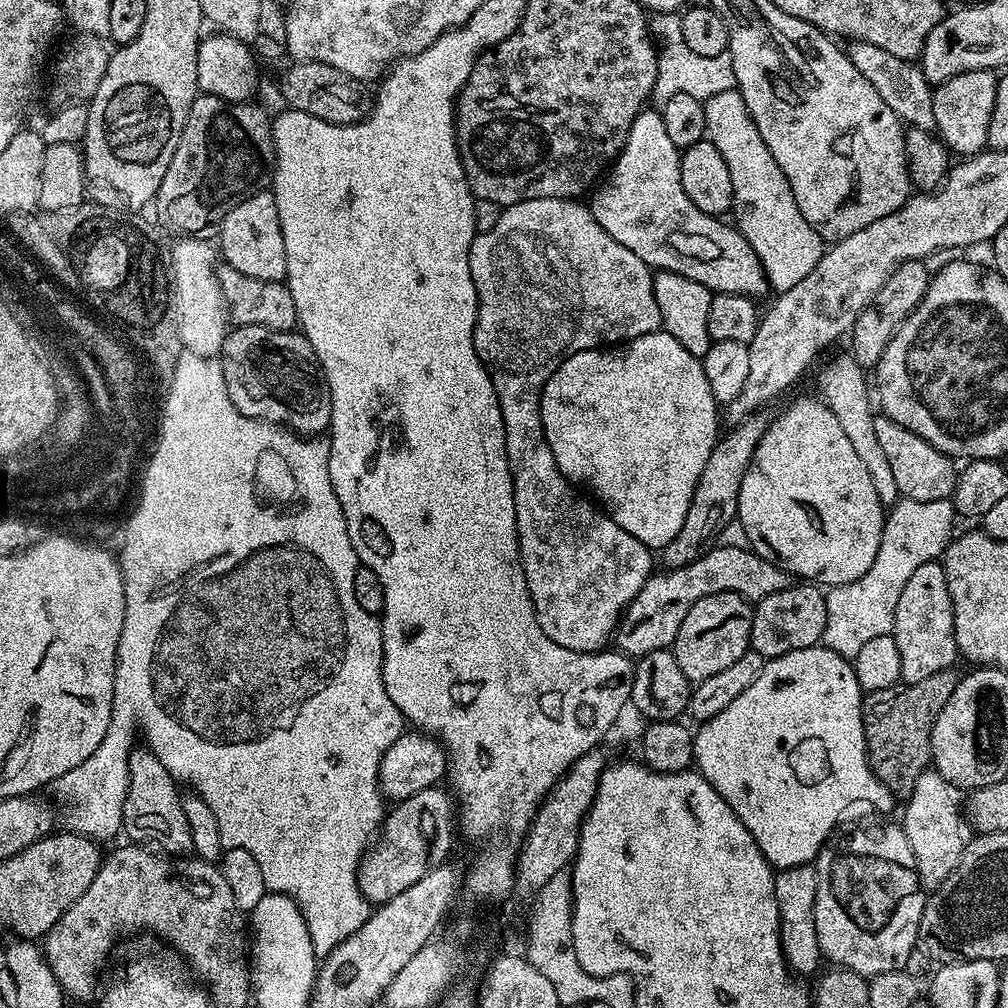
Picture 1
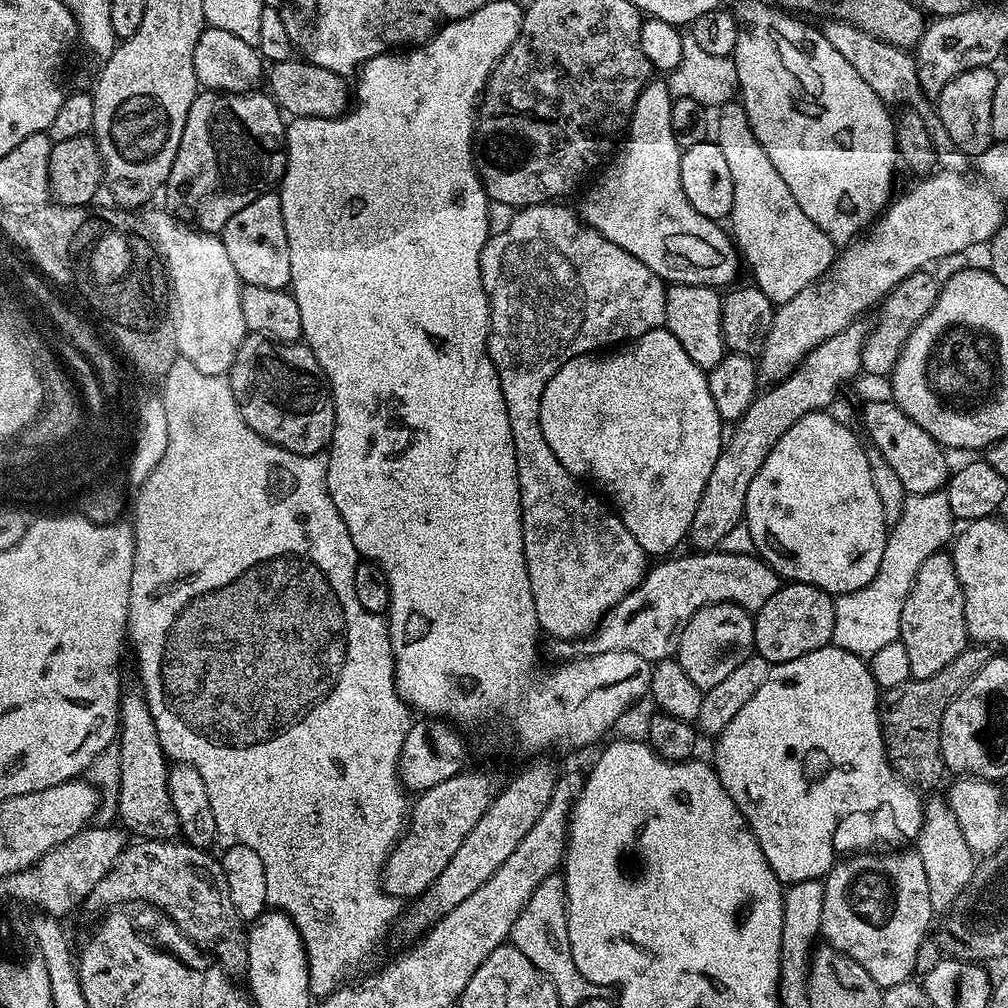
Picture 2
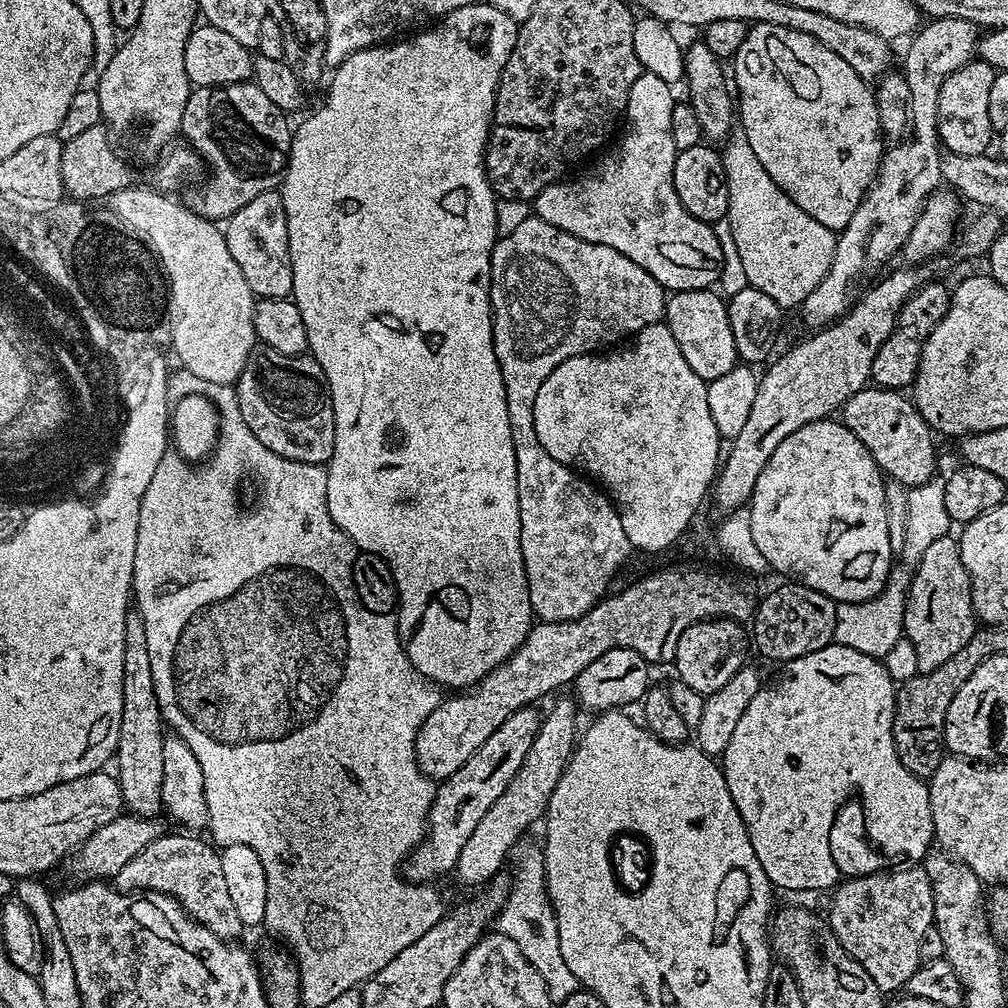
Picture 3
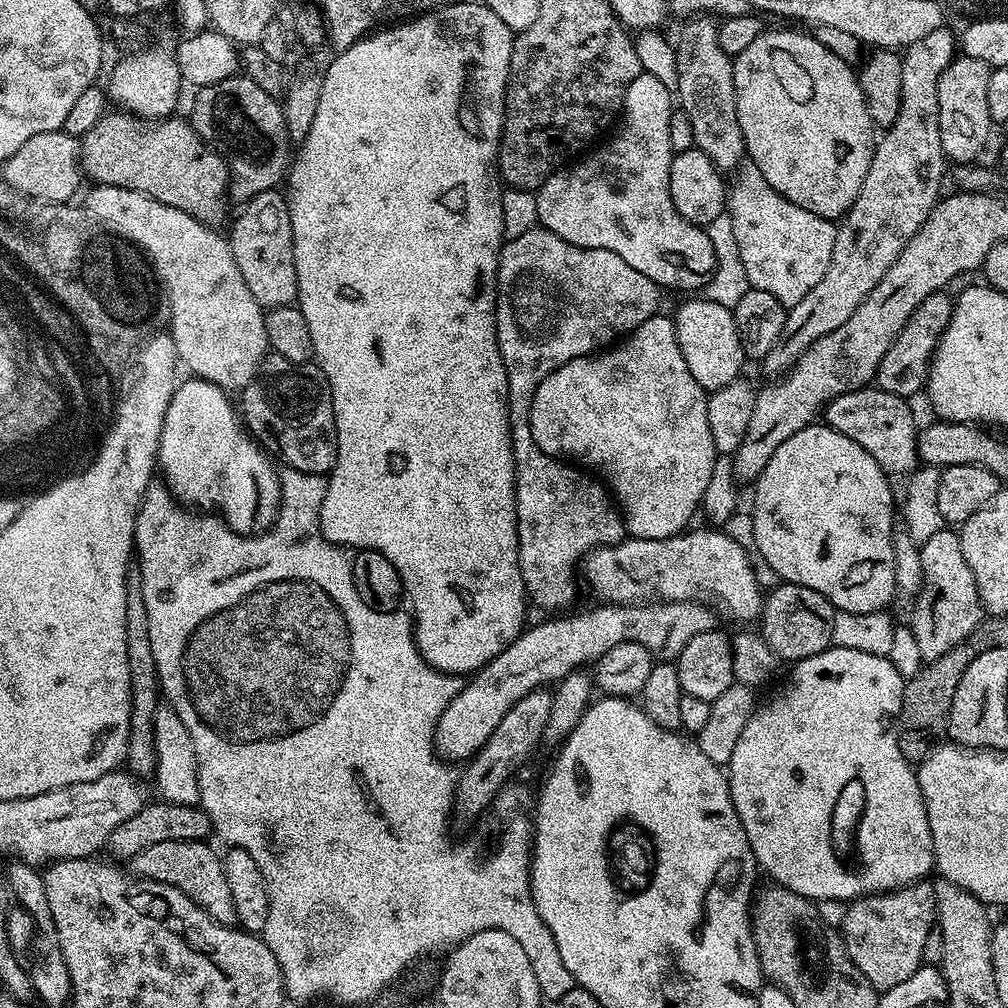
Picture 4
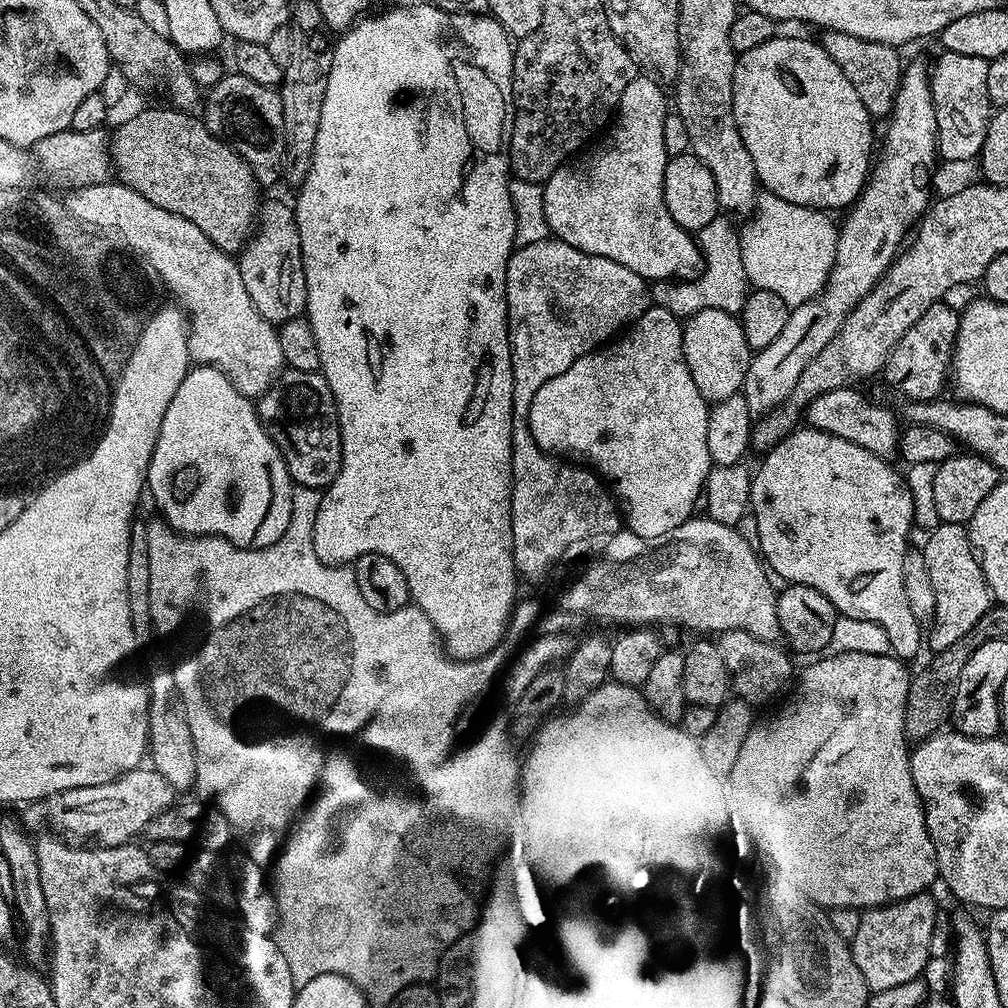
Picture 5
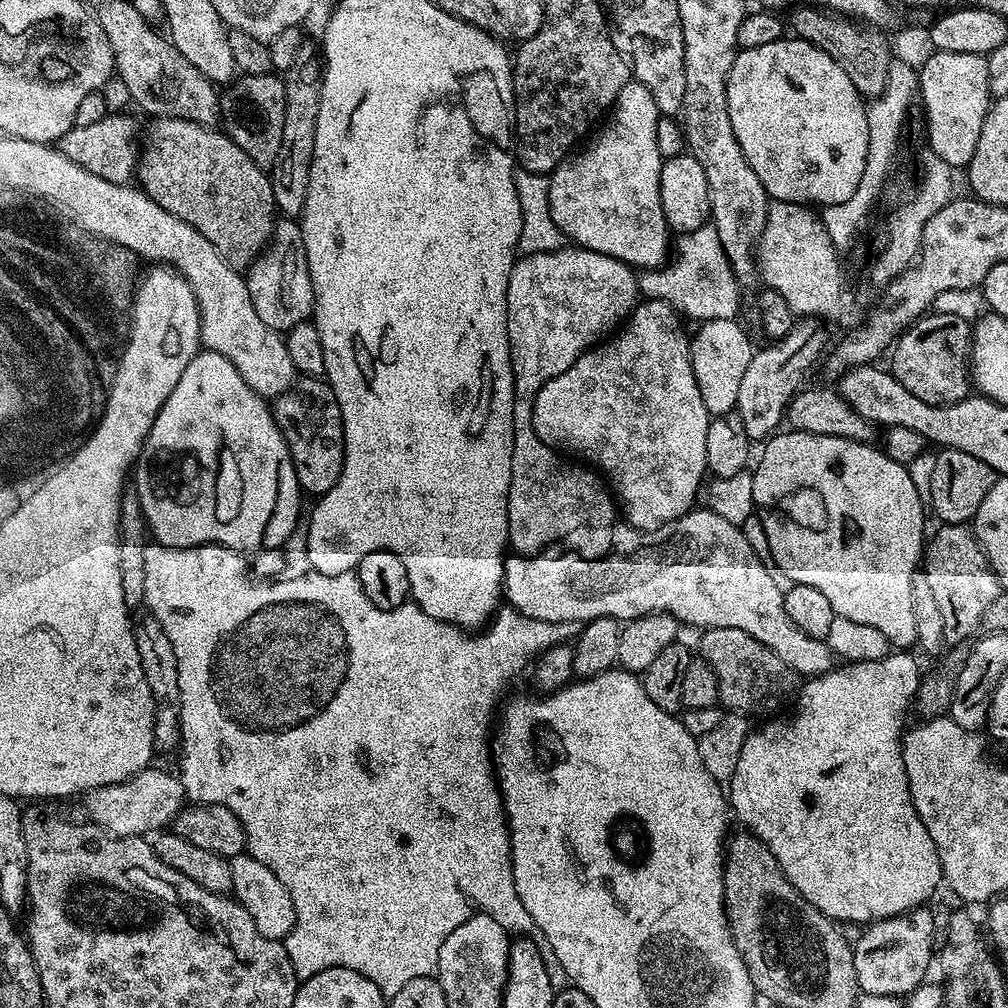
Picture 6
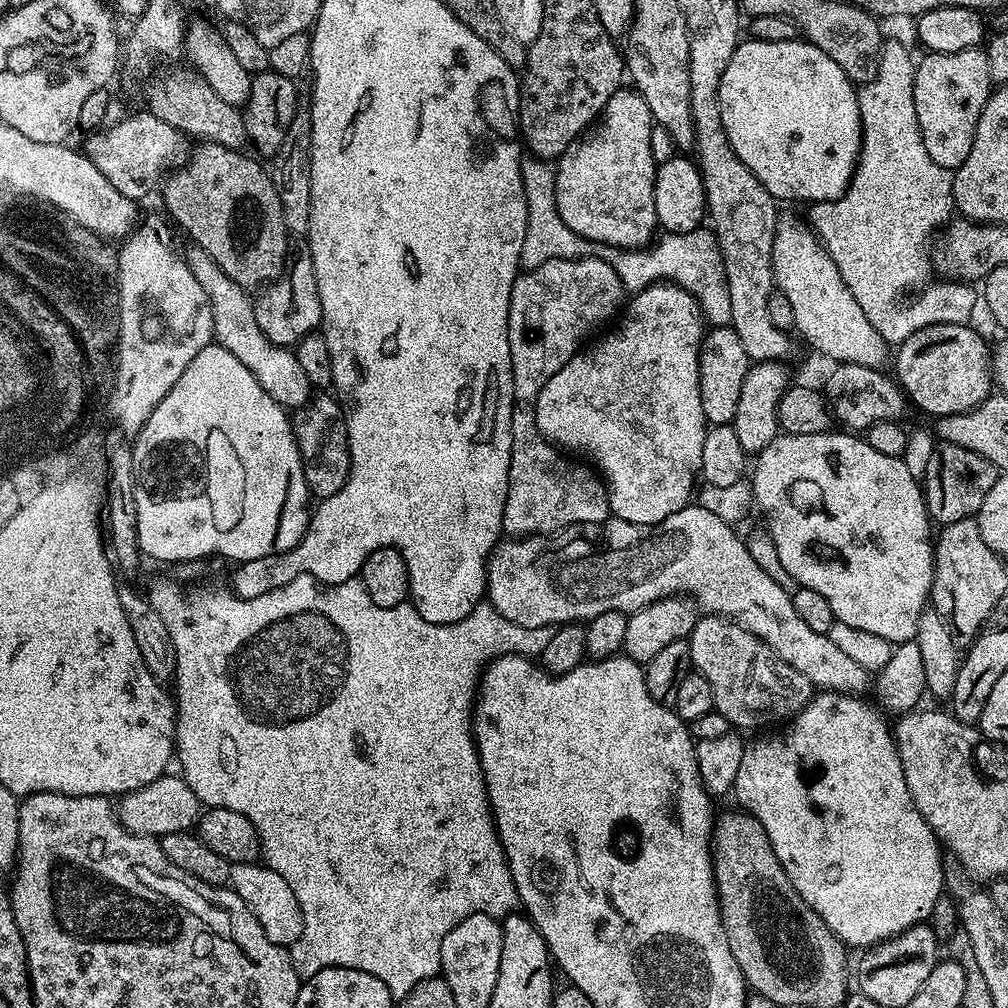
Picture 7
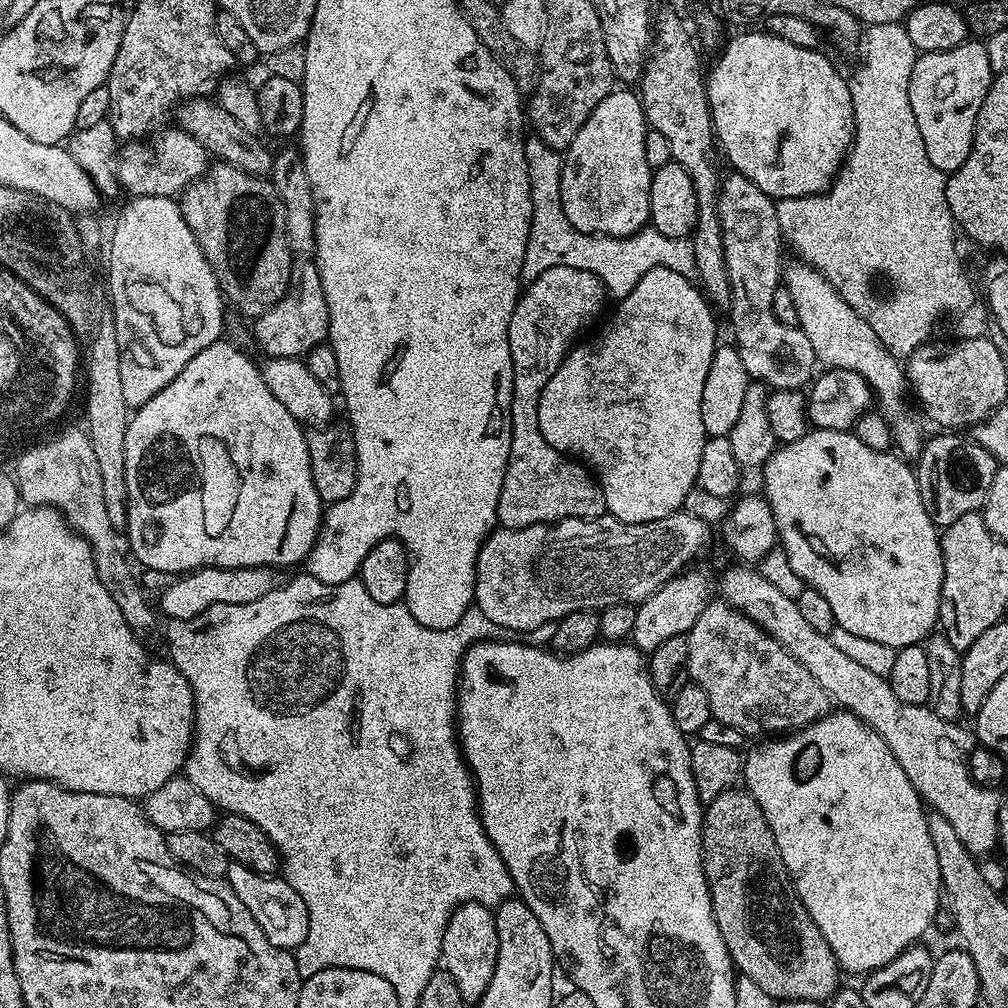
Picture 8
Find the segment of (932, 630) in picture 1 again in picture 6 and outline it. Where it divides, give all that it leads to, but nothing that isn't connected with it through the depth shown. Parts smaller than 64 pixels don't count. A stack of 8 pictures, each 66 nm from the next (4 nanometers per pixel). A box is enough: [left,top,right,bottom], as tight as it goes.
[922,524,1002,642]

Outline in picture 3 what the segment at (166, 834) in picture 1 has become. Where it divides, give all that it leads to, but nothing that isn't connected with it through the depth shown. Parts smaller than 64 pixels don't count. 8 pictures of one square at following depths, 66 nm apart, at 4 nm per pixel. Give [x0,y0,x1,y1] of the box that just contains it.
[114,610,166,818]

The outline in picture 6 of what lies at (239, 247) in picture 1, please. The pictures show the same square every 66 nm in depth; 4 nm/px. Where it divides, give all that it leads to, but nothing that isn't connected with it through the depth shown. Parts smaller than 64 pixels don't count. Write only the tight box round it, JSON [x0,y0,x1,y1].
[246,219,316,334]

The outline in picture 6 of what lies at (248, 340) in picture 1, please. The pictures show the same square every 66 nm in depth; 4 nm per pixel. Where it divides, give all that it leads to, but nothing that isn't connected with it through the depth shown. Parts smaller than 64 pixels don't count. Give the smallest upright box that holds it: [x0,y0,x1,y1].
[271,378,344,498]

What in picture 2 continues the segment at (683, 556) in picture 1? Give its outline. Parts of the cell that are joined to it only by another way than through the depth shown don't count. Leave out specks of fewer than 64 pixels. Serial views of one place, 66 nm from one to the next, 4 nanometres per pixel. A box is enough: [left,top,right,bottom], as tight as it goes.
[687,318,870,549]

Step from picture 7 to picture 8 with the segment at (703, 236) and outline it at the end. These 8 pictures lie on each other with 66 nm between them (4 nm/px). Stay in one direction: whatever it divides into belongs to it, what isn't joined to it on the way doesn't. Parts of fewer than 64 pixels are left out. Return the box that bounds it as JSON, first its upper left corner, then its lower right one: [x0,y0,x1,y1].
[522,134,696,298]

